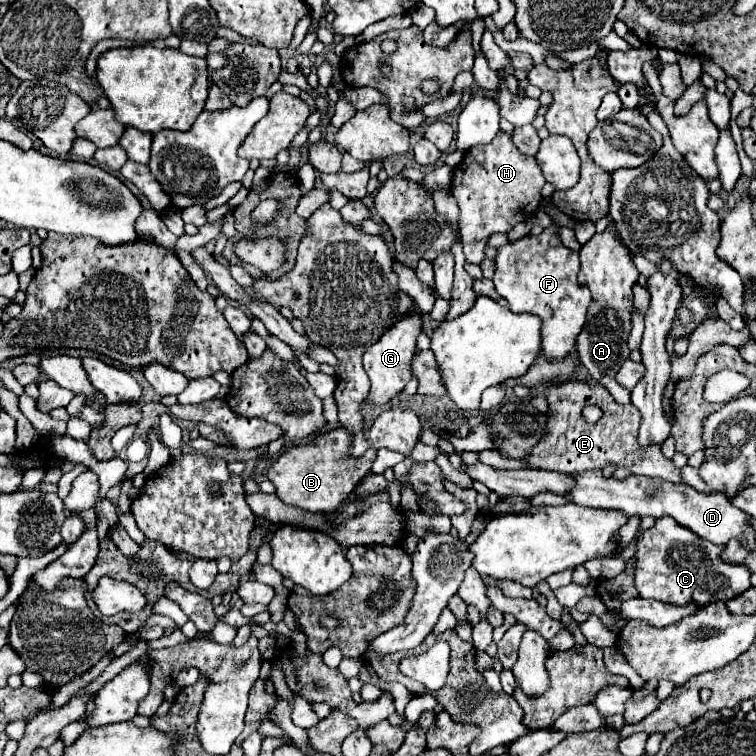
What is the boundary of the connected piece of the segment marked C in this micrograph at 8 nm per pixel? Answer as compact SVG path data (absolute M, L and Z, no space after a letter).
M661 518L655 522L653 528L643 530L637 538L637 550L635 550L635 588L641 598L653 598L671 606L689 606L695 604L697 608L717 602L717 600L731 600L745 590L751 588L751 570L745 564L729 564L721 560L721 552L725 546L715 546L713 542L707 542L687 530L685 526L679 526L673 518Z

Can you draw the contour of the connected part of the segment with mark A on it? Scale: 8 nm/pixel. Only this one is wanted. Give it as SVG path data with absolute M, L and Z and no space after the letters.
M611 220L607 230L601 234L595 234L587 244L579 250L581 256L581 270L579 270L579 282L587 284L593 302L587 312L587 322L577 338L577 352L581 358L581 364L589 370L591 378L599 384L603 384L611 396L619 404L631 404L631 392L615 382L615 370L623 364L623 360L629 358L627 348L627 336L631 332L631 310L633 310L633 284L637 282L637 268L633 264L633 258L629 250L621 244L617 224Z

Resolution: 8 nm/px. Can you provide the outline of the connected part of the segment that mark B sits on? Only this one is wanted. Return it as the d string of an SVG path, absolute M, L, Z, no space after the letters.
M335 428L319 434L309 444L287 448L267 470L267 478L277 488L277 496L285 504L297 506L307 512L335 512L355 490L355 486L369 474L371 464L377 456L377 452L369 448L361 458L351 458L347 454L347 440L349 438L343 438L343 428Z

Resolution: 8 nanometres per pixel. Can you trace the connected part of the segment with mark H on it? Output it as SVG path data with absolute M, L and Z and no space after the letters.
M499 130L493 142L485 146L473 146L465 152L451 182L451 194L459 204L459 234L467 262L479 264L485 254L485 240L493 232L507 232L517 222L523 222L541 204L541 188L545 178L533 156L521 154L511 136Z

